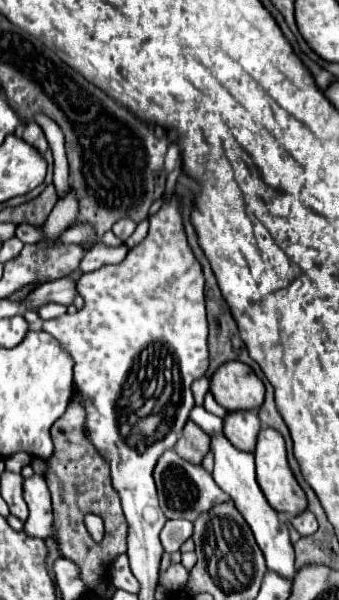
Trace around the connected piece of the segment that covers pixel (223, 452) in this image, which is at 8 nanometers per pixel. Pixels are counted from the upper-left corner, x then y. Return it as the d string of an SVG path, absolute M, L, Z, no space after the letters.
M222 434L212 438L210 444L212 452L214 452L214 480L216 484L234 500L236 508L240 510L240 514L244 516L244 520L248 522L248 526L254 532L254 538L266 558L266 566L268 570L276 572L278 576L292 580L296 574L296 566L294 566L294 548L290 544L290 536L288 536L288 528L286 524L282 524L278 520L278 512L268 504L266 496L262 494L258 482L256 482L256 470L254 470L254 456L248 452L240 452L236 450Z

